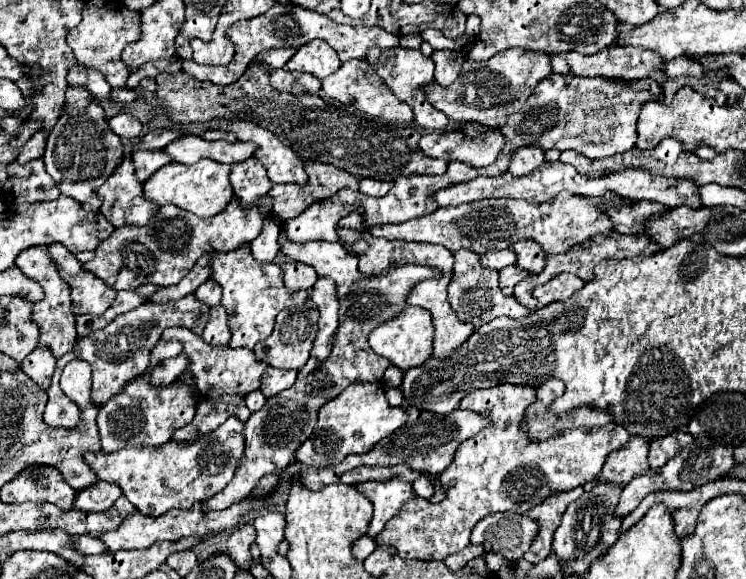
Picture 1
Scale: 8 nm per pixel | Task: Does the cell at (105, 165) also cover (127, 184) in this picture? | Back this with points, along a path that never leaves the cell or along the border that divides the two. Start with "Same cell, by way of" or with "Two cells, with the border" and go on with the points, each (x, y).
Two cells, with the border (100, 212), (102, 201), (97, 195), (97, 189), (102, 184), (105, 184), (105, 181), (117, 170), (126, 150)

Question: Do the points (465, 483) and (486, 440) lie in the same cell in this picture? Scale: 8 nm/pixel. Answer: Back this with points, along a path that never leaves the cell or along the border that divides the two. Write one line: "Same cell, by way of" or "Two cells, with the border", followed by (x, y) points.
Same cell, by way of (475, 461)

